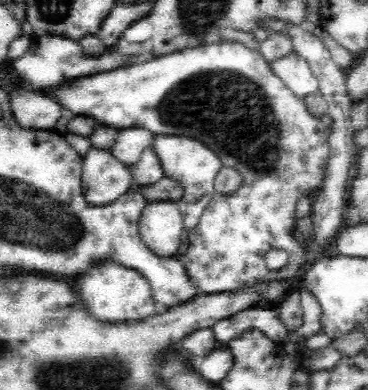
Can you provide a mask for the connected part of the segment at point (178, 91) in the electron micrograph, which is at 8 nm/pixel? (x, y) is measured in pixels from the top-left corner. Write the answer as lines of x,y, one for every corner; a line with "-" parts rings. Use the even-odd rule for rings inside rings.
223,40
141,63
133,62
129,68
74,79
56,87
49,96
57,99
62,108
75,115
91,117
101,126
147,128
155,137
159,134
191,136
207,145
222,160
223,167
242,173
242,186
231,195
214,194
197,226
188,232
190,243
180,259
199,293
227,292
255,281
283,281
302,274
306,247
295,240
291,230
295,230
298,219
297,201
302,196
313,200
322,188
330,157
329,133
319,118
311,116
304,99
287,88
259,53
243,44
-
275,248
287,252
288,262
281,269
270,271
265,254

